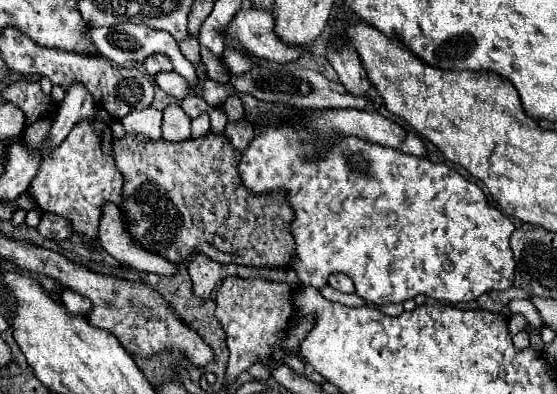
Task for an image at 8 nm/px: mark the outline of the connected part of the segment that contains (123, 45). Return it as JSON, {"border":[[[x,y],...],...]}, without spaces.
{"border":[[[125,20],[125,22],[119,22],[115,26],[89,28],[89,38],[97,46],[99,54],[103,58],[107,58],[109,62],[117,64],[117,66],[131,66],[131,64],[137,64],[137,62],[145,62],[147,56],[151,56],[155,52],[161,52],[161,54],[169,56],[169,60],[175,66],[175,72],[179,72],[183,78],[187,78],[191,86],[195,86],[195,82],[197,82],[195,66],[185,60],[185,56],[181,54],[177,42],[173,40],[173,36],[167,34],[167,32],[163,32],[163,30],[153,30],[153,28],[147,28],[145,24],[131,24],[129,20]]]}

